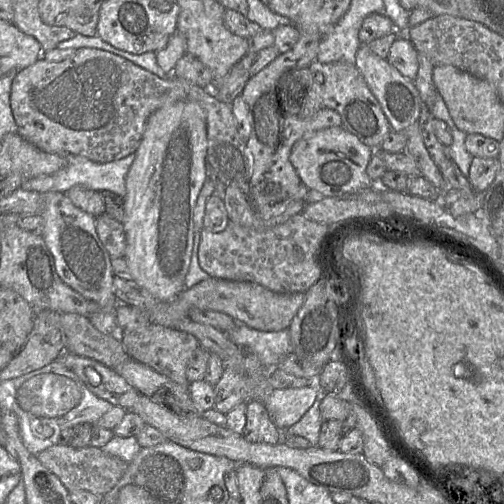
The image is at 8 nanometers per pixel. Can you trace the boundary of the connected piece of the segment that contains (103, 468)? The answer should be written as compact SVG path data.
M53 445L38 454L39 461L54 473L68 492L84 490L98 497L111 491L126 472L129 463L110 455L102 448L87 446L75 448L71 445Z

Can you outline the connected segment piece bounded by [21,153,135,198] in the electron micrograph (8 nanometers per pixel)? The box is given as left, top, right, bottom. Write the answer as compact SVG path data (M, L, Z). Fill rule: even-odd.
M135 153L119 160L106 163L94 162L84 156L66 154L66 163L63 168L50 175L41 175L25 181L22 188L38 193L46 192L66 192L74 186L82 186L93 191L111 191L122 198L126 195L126 175L135 159Z

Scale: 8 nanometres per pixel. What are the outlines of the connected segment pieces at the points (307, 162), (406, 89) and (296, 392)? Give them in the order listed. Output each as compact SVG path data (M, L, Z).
M330 127L307 134L292 147L290 162L309 191L323 197L342 197L367 190L374 185L366 172L373 149L343 127Z
M361 45L356 53L355 66L364 77L370 91L379 102L391 130L403 132L417 122L421 112L421 99L413 80L408 79L391 66L386 59L373 53L367 45Z
M315 383L300 388L277 388L266 400L265 407L275 425L287 430L311 408L317 395Z

